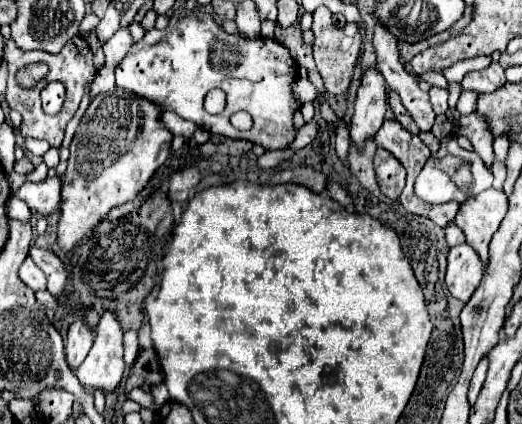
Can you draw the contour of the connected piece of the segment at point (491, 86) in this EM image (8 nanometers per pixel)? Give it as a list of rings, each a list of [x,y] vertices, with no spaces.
[[[492,62],[486,70],[482,72],[470,72],[462,80],[462,90],[474,90],[474,92],[494,92],[506,82],[504,68],[498,62]]]

